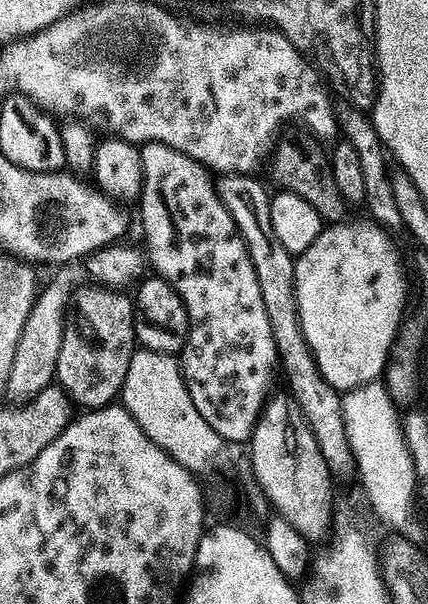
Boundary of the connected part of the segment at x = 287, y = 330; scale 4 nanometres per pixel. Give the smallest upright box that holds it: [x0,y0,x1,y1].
[217,174,350,449]

